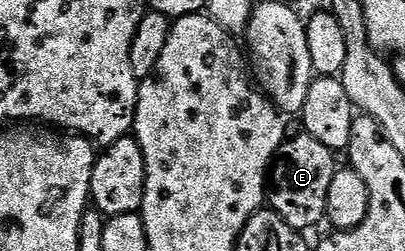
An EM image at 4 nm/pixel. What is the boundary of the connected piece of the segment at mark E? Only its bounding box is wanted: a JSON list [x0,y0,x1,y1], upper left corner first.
[266,132,338,232]

